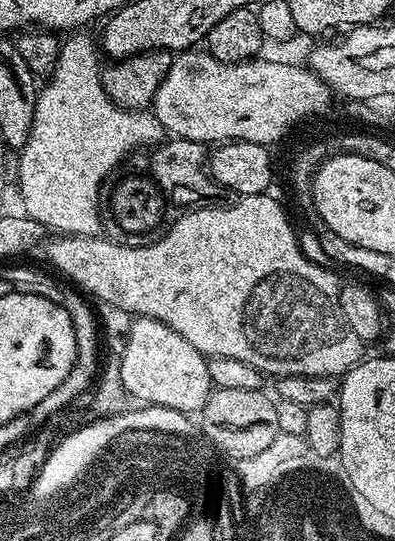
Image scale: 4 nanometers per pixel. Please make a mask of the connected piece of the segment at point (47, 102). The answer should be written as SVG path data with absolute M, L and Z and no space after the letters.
M79 29L73 33L67 34L61 40L58 48L58 60L54 66L54 72L45 80L44 85L41 84L40 90L37 92L37 99L35 101L35 116L32 119L31 133L28 134L27 143L23 145L18 156L18 191L22 194L21 210L28 218L34 218L36 221L45 227L49 232L61 233L62 235L93 235L97 236L98 231L102 227L102 219L98 216L98 203L100 207L100 197L98 201L98 194L103 194L104 184L115 174L114 166L121 161L125 155L133 153L137 147L150 147L161 144L167 138L168 133L160 125L160 121L154 115L153 110L143 109L140 111L129 111L123 107L117 107L108 97L108 93L102 84L103 68L98 67L98 59L100 60L100 47L94 39L85 30Z

